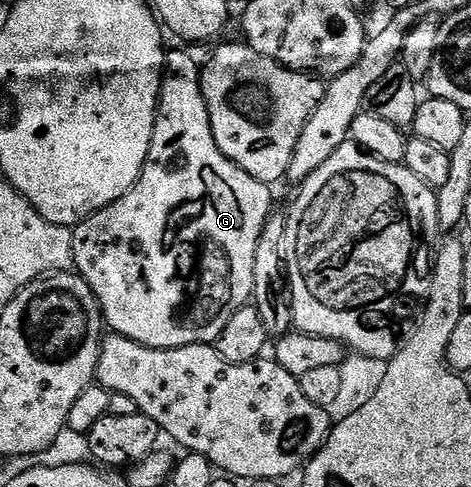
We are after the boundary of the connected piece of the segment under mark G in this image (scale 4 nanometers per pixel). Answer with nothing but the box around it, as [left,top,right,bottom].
[73,51,274,348]

